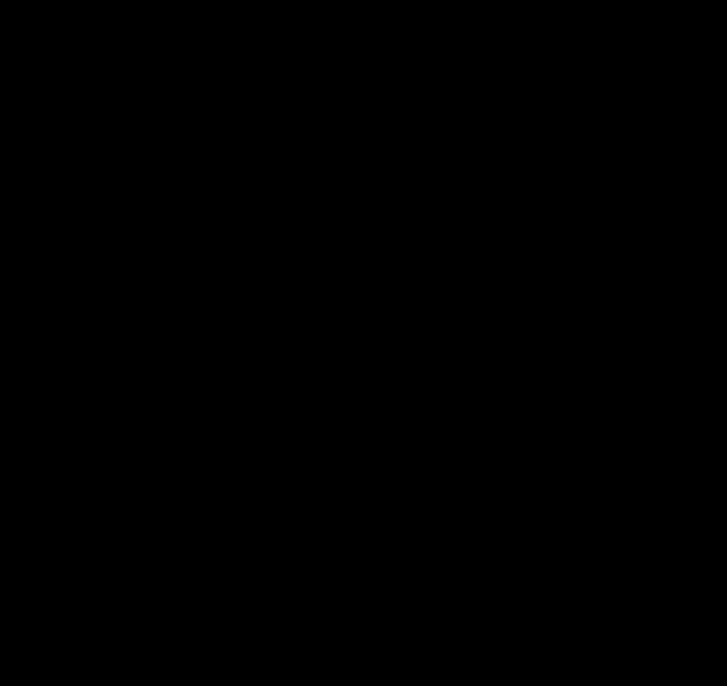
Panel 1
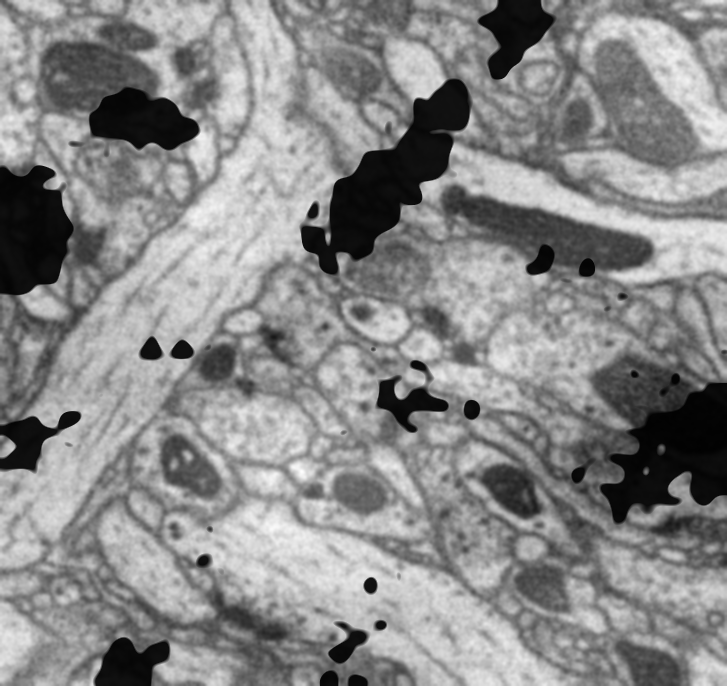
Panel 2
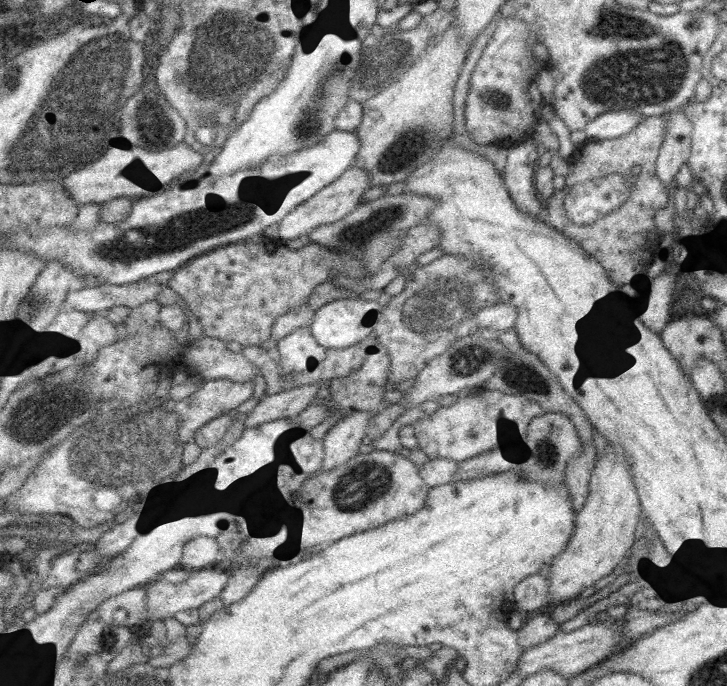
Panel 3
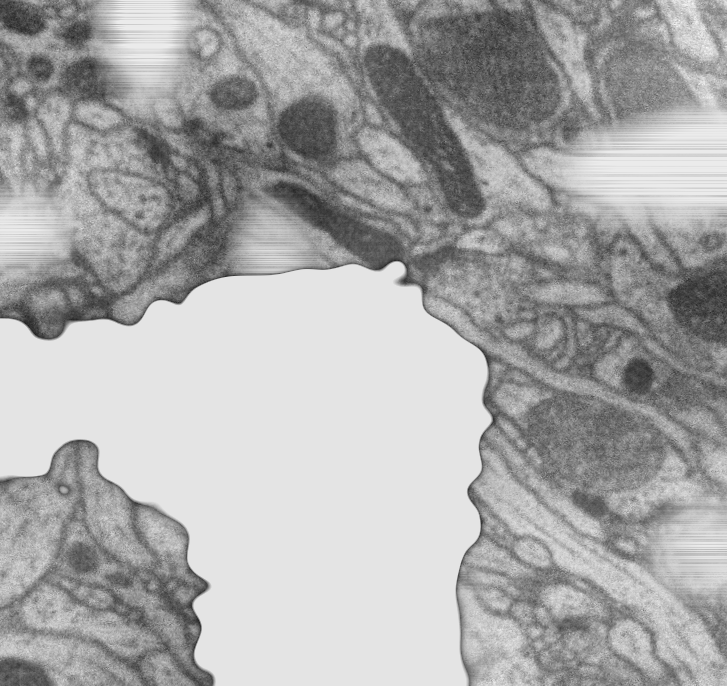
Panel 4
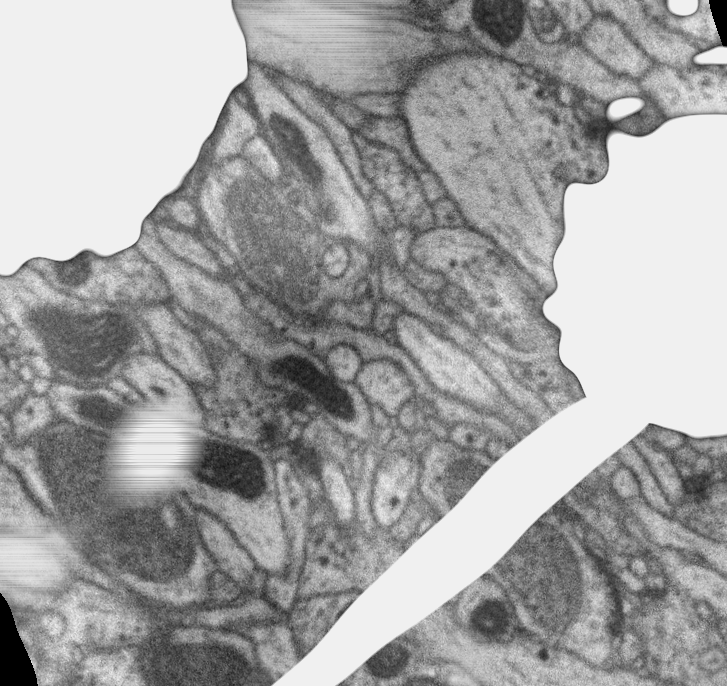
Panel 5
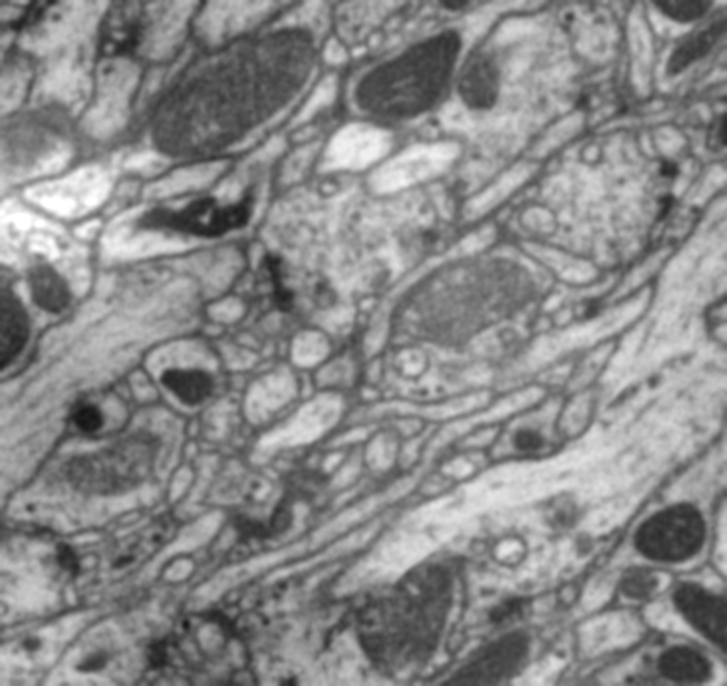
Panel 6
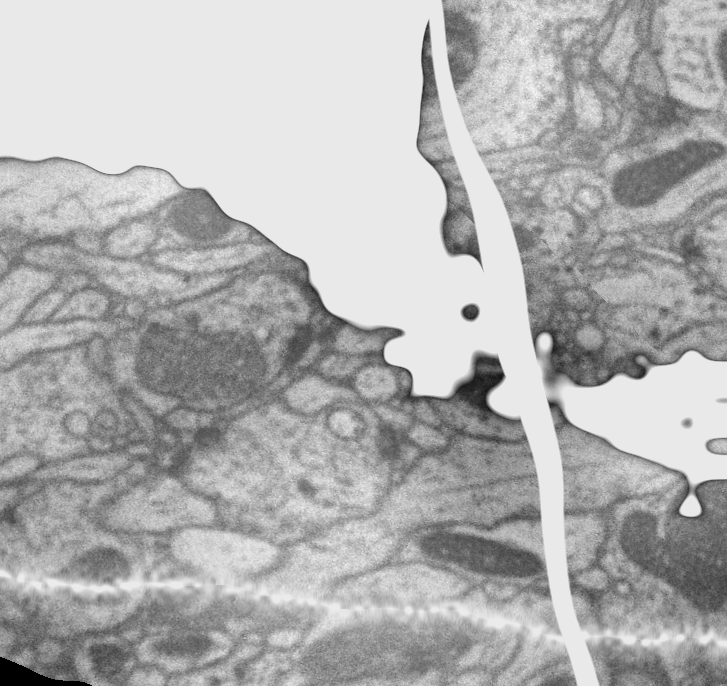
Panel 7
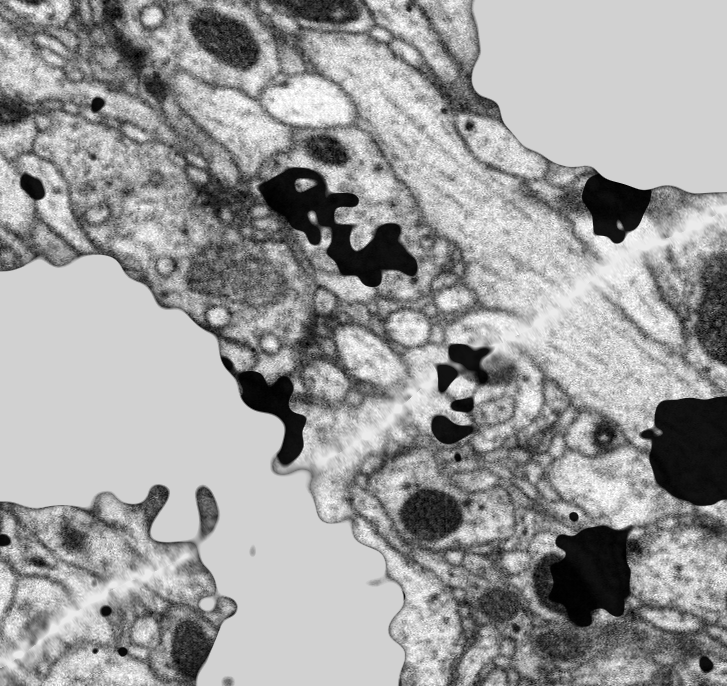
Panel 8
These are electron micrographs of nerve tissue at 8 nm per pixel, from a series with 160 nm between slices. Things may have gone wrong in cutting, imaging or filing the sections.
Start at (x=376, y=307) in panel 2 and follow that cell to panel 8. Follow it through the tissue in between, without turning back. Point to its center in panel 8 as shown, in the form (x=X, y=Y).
(x=408, y=327)

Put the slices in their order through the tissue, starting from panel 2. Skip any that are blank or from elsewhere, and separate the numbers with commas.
2, 3, 4, 5, 6, 7, 8

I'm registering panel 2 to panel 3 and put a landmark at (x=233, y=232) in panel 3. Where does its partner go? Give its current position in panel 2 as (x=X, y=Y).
(x=493, y=232)

